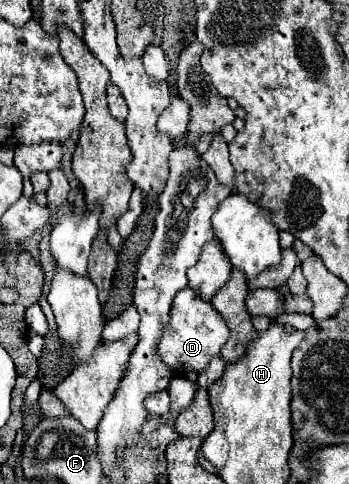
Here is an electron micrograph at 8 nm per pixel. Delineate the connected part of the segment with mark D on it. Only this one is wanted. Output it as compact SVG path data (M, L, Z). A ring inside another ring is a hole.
M182 288L172 302L170 308L170 322L162 334L162 340L158 344L160 360L174 370L176 374L188 374L188 372L202 372L206 364L220 354L222 344L228 340L230 330L220 318L220 314L214 312L210 302L204 302L192 288Z

